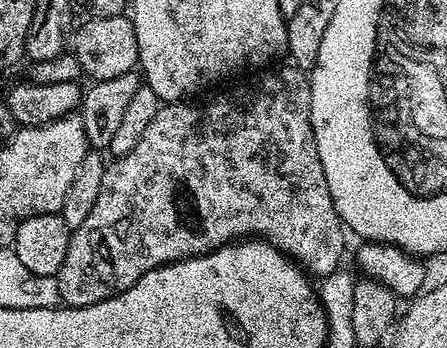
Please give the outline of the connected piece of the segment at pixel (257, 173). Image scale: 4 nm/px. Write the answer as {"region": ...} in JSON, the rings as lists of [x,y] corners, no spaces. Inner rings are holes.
{"region":[[[286,64],[283,70],[271,69],[252,86],[246,86],[239,94],[231,98],[222,98],[219,102],[210,102],[207,106],[189,106],[189,101],[162,104],[152,117],[152,122],[127,155],[111,161],[104,172],[104,180],[100,180],[100,196],[96,196],[96,204],[92,204],[92,212],[84,219],[80,228],[73,230],[68,244],[68,256],[64,256],[64,264],[57,272],[58,287],[62,302],[67,306],[91,306],[97,302],[108,300],[136,284],[140,276],[152,272],[161,266],[179,262],[185,258],[195,258],[201,254],[211,254],[221,246],[228,246],[235,240],[246,240],[251,236],[264,242],[271,242],[282,251],[287,258],[293,258],[307,275],[321,280],[343,265],[342,257],[346,254],[347,231],[342,225],[342,217],[336,212],[336,204],[332,200],[332,192],[328,192],[328,180],[324,176],[324,164],[320,164],[320,152],[316,148],[314,129],[312,128],[312,92],[307,71],[298,69],[293,64]]]}

